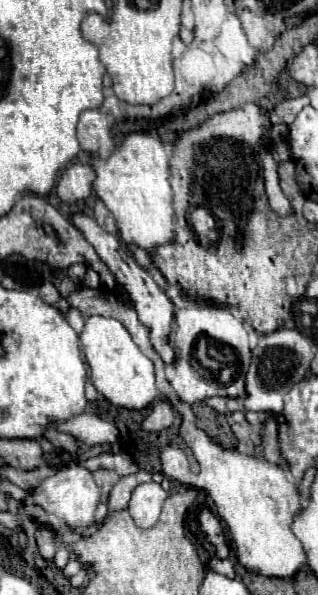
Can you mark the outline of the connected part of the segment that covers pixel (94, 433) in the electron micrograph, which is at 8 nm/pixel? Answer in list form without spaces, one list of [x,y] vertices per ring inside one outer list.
[[[84,412],[80,416],[72,416],[72,420],[66,420],[64,424],[52,424],[58,432],[70,434],[80,442],[86,442],[88,446],[98,446],[98,444],[112,444],[118,440],[118,428],[114,422],[94,414],[94,412]]]

